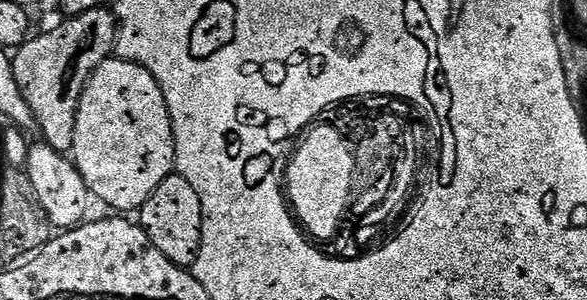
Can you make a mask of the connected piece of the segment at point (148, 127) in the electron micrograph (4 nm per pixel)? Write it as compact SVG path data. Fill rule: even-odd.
M109 60L101 64L92 74L88 86L78 108L76 132L72 154L76 168L79 170L89 191L96 194L116 212L136 212L152 195L154 188L162 184L169 174L173 173L176 164L176 142L170 142L172 117L168 111L166 100L162 96L162 88L154 80L154 76L143 66L135 66L132 62Z

